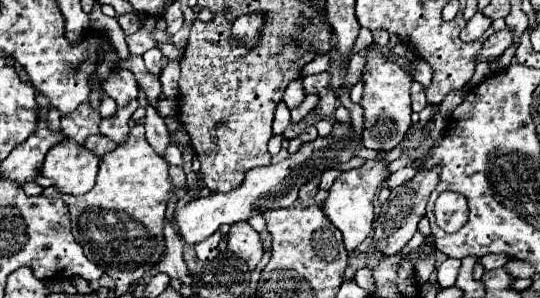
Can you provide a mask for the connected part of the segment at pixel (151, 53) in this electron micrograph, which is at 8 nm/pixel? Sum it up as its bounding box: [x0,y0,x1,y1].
[143,48,163,74]

